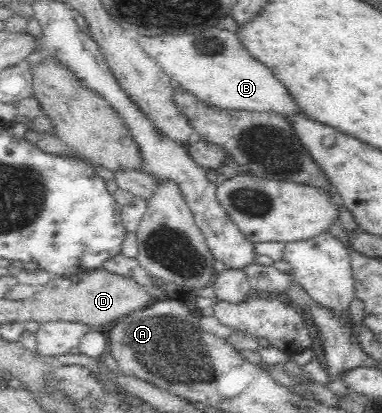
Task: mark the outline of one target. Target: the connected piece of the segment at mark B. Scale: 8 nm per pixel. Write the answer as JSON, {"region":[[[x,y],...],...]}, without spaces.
{"region":[[[212,25],[194,34],[142,36],[128,31],[125,34],[138,43],[138,47],[155,60],[171,79],[200,102],[221,109],[270,111],[282,116],[298,111],[286,87],[267,66],[250,57],[244,46],[240,45],[236,33]]]}

